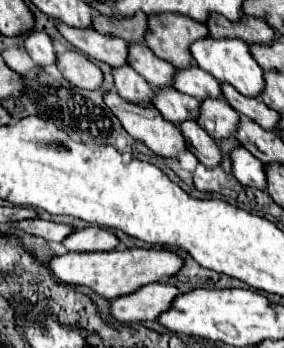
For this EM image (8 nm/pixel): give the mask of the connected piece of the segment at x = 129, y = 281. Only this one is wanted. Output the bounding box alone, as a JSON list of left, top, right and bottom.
[47,249,181,299]

